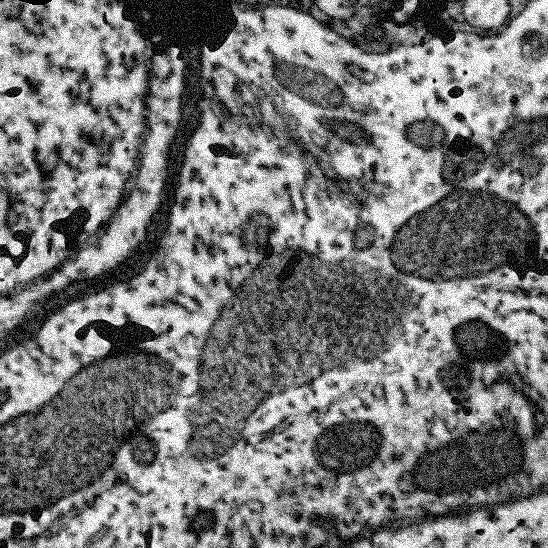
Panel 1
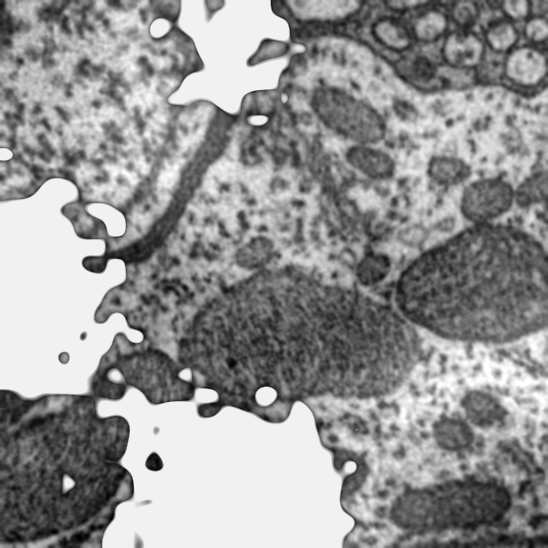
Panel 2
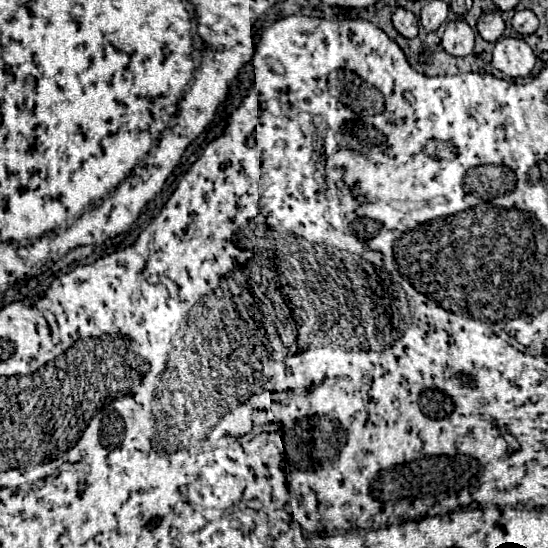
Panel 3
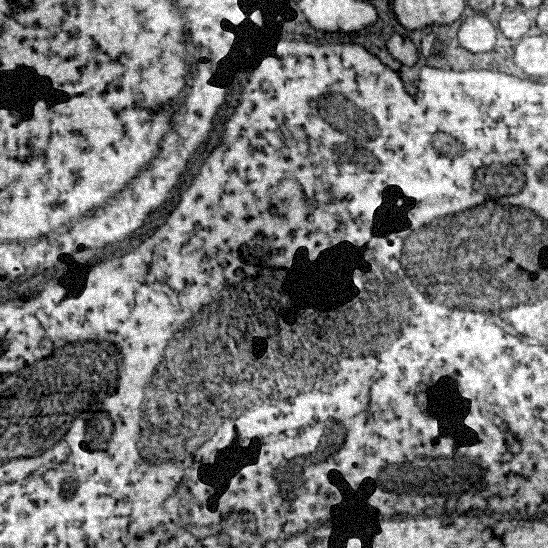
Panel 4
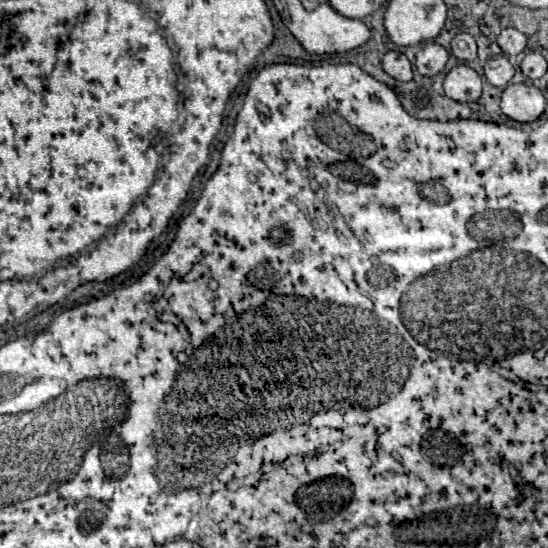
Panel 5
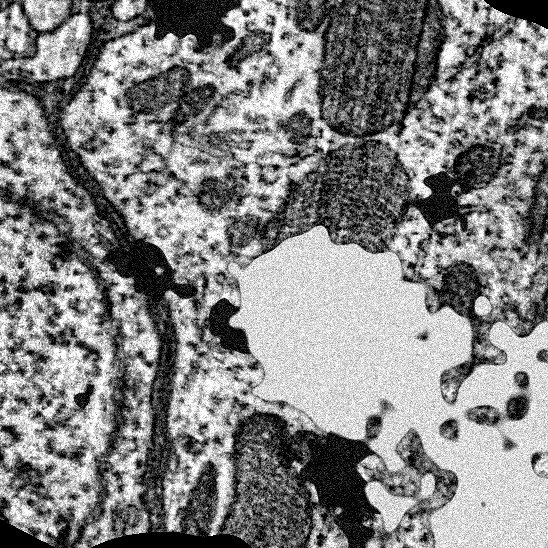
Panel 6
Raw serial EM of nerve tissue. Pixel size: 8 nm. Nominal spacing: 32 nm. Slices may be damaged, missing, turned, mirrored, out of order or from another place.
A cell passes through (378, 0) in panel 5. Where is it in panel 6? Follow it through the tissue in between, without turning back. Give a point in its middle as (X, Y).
(47, 5)

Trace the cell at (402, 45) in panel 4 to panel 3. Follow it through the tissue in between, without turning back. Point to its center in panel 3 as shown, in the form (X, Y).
(404, 21)

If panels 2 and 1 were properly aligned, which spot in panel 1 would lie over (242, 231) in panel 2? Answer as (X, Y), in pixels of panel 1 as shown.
(239, 206)

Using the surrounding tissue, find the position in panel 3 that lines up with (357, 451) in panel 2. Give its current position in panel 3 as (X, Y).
(343, 415)

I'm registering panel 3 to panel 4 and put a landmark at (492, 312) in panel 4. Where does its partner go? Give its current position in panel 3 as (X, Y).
(493, 324)

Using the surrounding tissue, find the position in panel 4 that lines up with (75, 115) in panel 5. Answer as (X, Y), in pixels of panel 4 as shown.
(79, 80)

